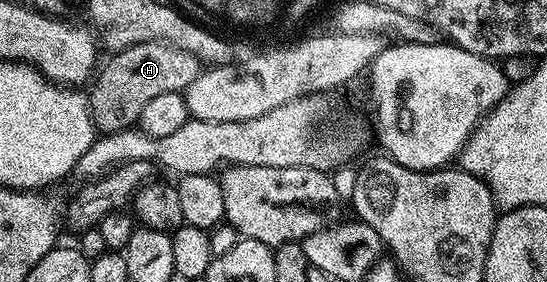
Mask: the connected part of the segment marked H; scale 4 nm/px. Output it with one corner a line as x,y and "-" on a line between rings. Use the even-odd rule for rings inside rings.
137,43
134,47
110,54
108,58
105,68
92,76
87,90
89,117
92,126
96,130
98,127
101,135
132,128
143,105
147,105
151,97
159,97
159,93
168,91
181,93
199,74
198,60
178,47
163,43

